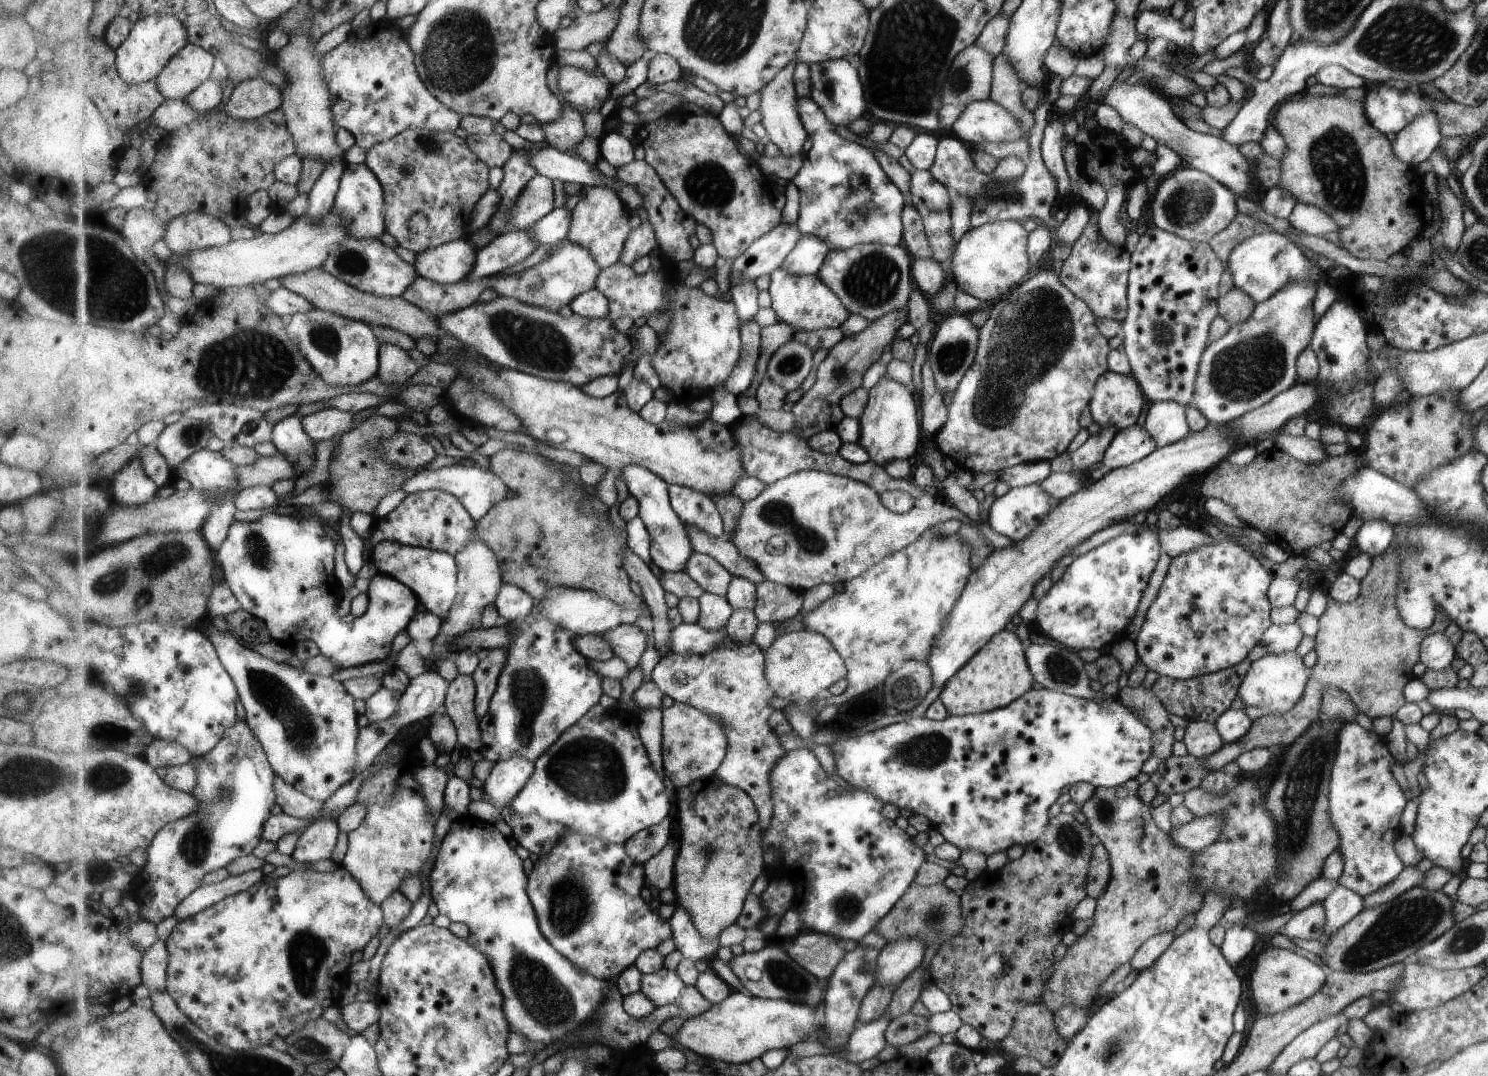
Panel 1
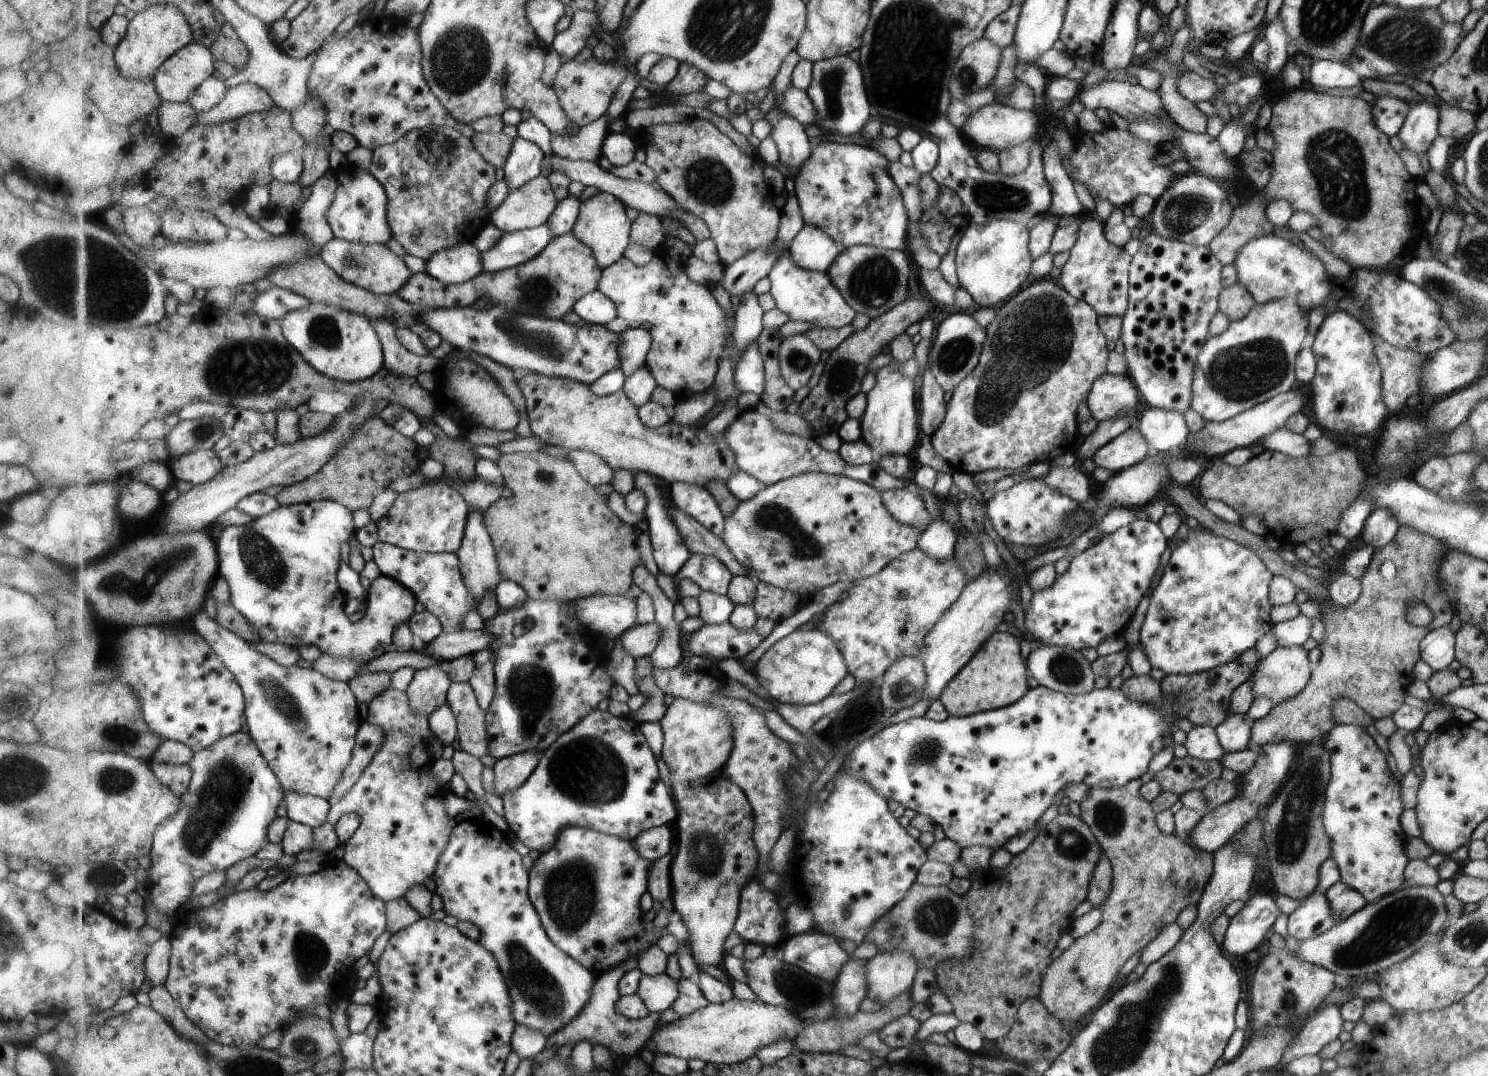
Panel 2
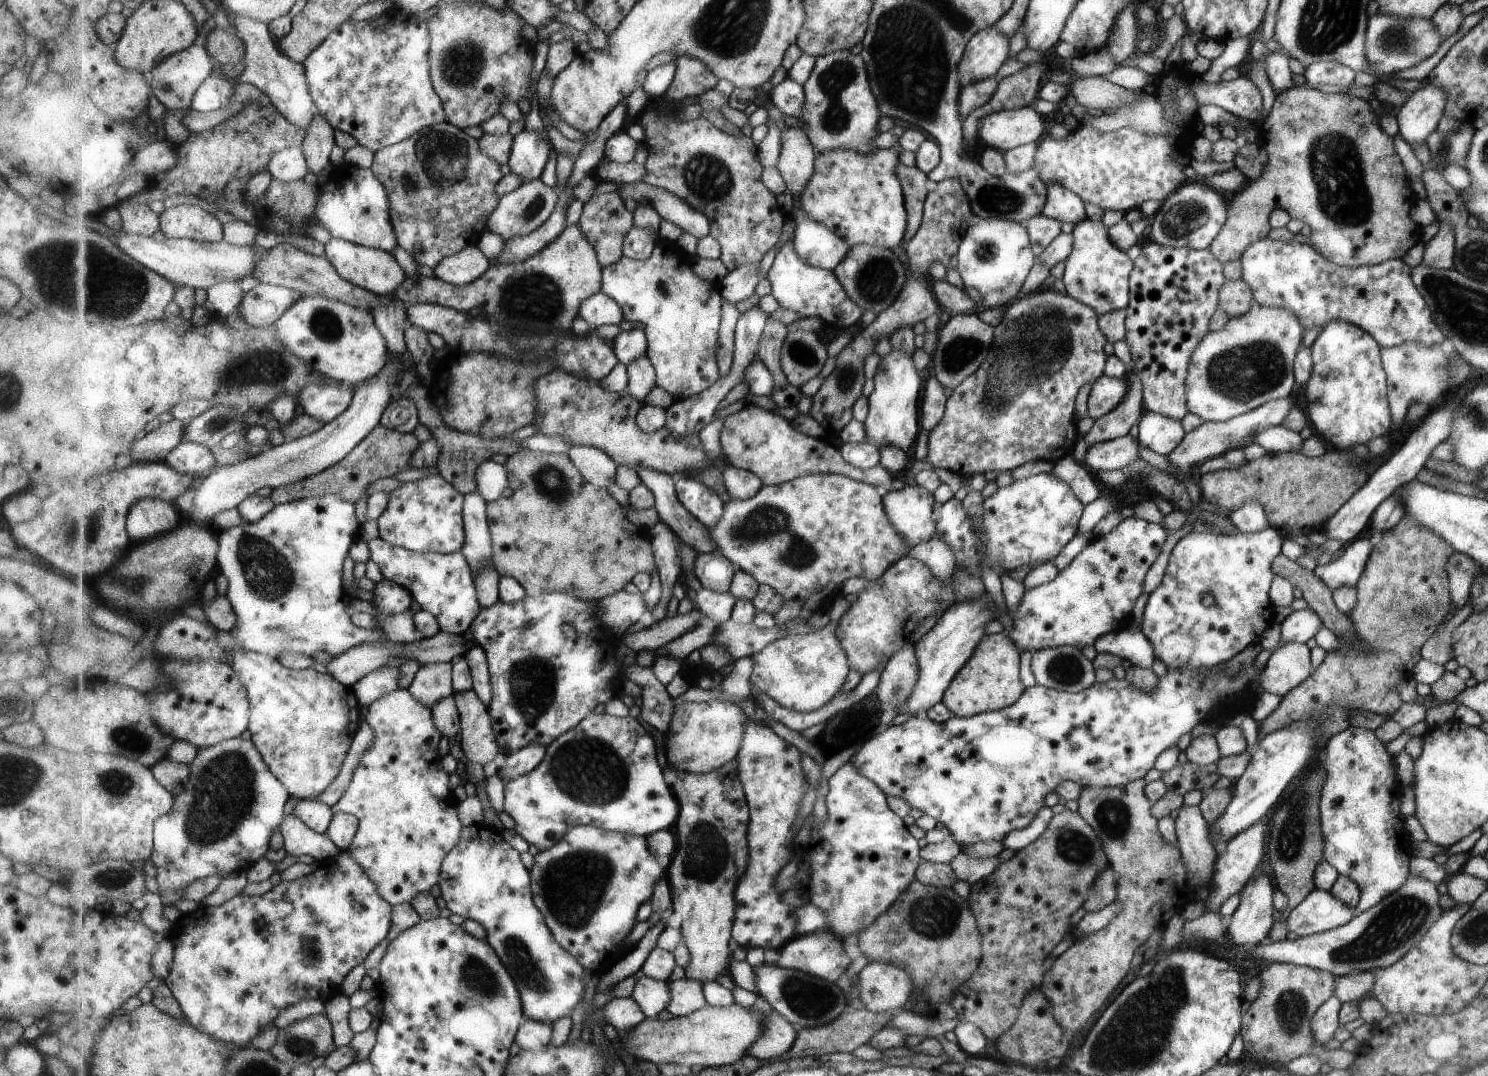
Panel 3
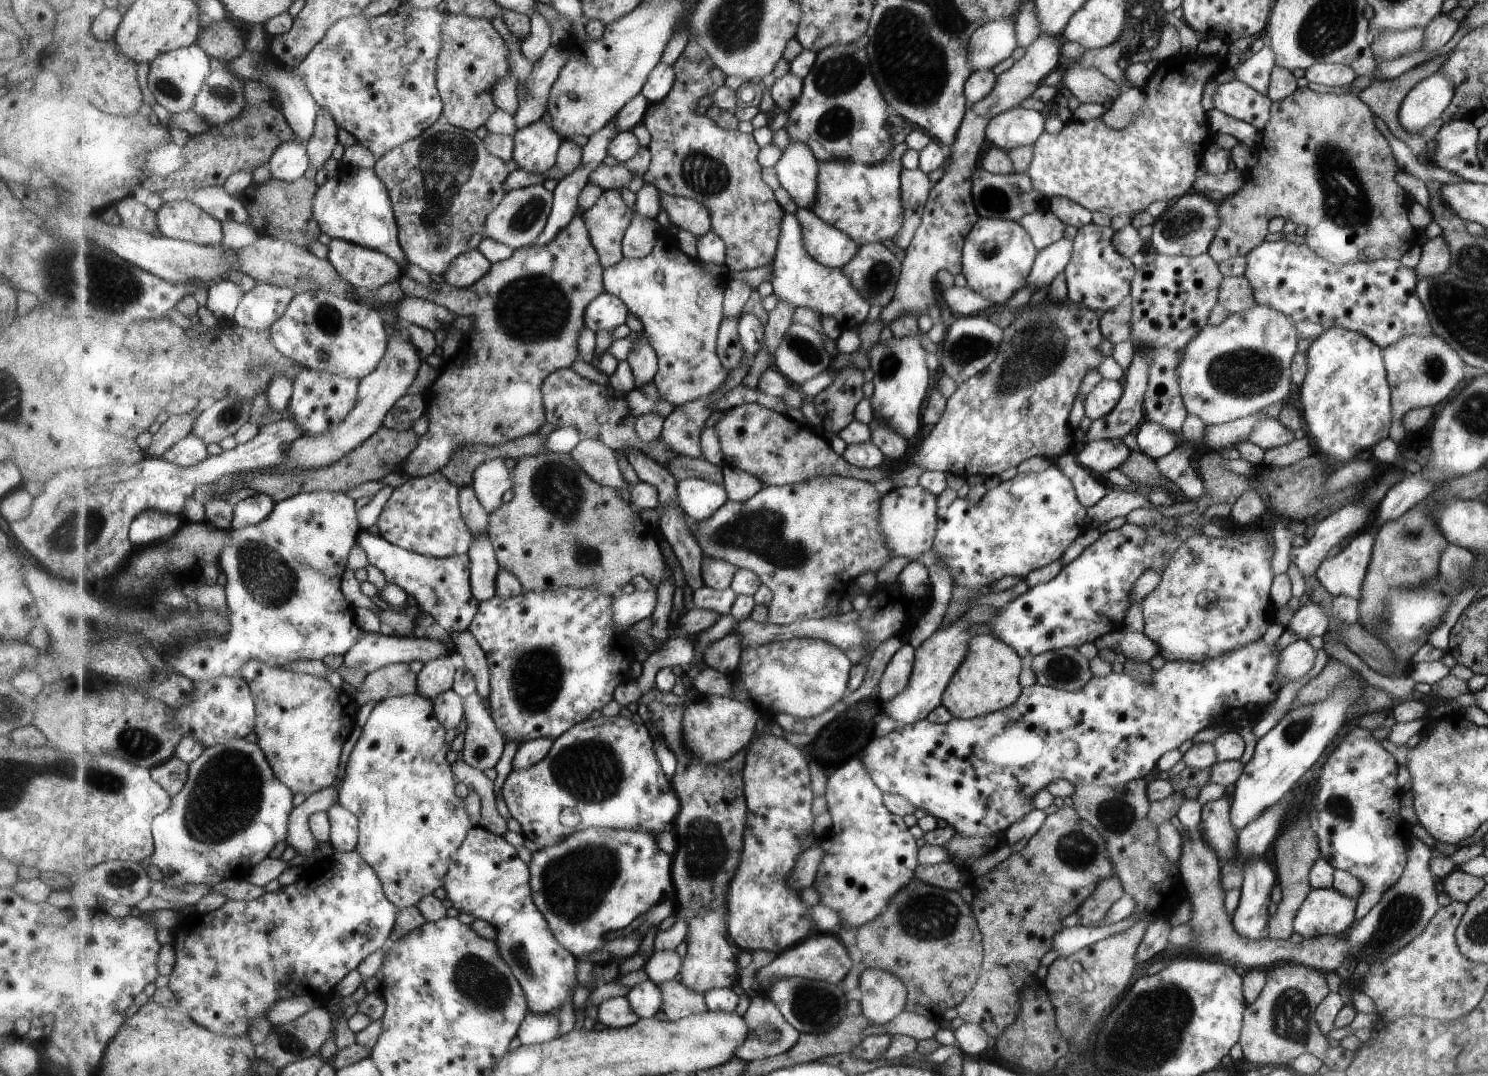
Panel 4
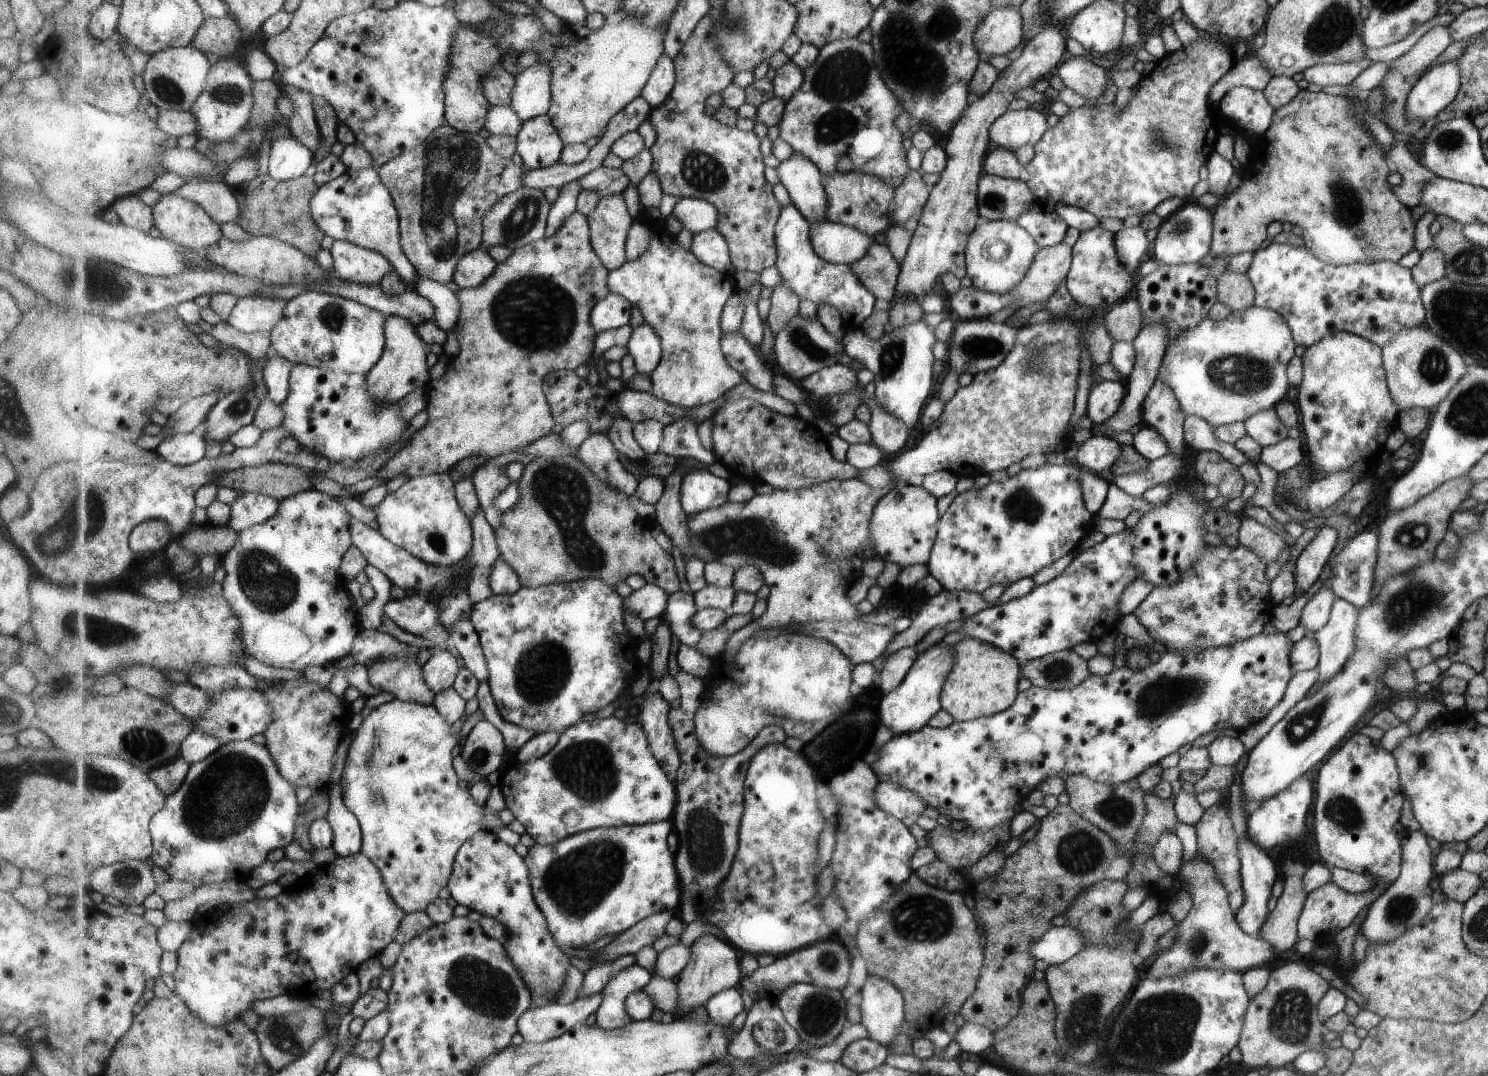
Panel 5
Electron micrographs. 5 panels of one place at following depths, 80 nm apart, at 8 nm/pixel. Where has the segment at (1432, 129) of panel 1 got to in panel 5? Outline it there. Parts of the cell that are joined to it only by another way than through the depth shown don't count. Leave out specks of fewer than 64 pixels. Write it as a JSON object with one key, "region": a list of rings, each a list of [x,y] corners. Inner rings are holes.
{"region":[[[1458,60],[1432,67],[1417,78],[1404,104],[1407,119],[1422,123],[1451,103],[1459,88]]]}

